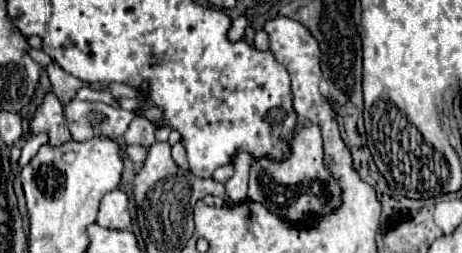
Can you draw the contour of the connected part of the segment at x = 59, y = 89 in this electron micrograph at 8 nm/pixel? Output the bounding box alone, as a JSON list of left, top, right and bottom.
[45,62,85,104]

